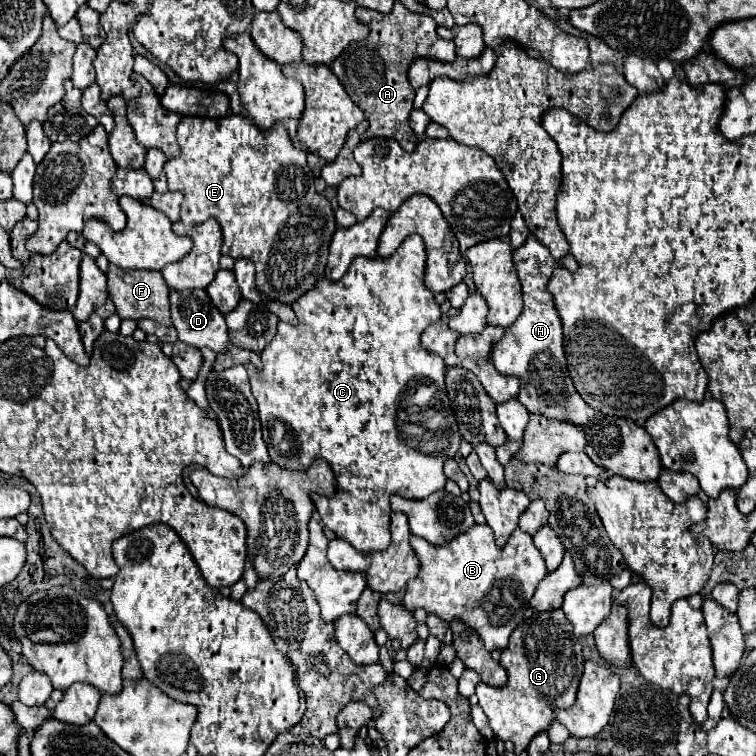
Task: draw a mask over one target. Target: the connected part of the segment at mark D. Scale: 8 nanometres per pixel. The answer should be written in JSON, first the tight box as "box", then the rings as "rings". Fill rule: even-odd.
{"box":[171,289,229,353],"rings":[[[191,289],[191,291],[171,291],[171,319],[179,333],[179,341],[193,345],[193,347],[209,347],[215,353],[223,353],[229,345],[227,325],[223,313],[211,303],[205,289]]]}

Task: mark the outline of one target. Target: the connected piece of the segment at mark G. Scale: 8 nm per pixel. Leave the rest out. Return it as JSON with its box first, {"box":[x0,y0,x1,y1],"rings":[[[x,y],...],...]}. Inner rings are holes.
{"box":[475,609,585,755],"rings":[[[561,609],[539,613],[513,631],[509,645],[501,651],[499,663],[509,675],[507,685],[497,689],[479,683],[475,695],[479,697],[479,705],[485,711],[495,737],[513,741],[515,753],[521,755],[535,735],[549,729],[555,709],[573,707],[585,663],[581,643]]]}

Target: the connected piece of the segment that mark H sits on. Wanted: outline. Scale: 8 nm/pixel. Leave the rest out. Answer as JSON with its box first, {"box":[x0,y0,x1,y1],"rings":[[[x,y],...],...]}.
{"box":[491,235,597,429],"rings":[[[529,235],[527,241],[513,251],[513,263],[515,263],[515,269],[517,269],[517,275],[519,275],[519,281],[521,281],[521,287],[523,287],[523,311],[521,315],[517,317],[517,321],[505,329],[505,335],[503,339],[495,345],[493,353],[491,353],[491,361],[495,365],[495,369],[503,375],[515,375],[519,377],[521,381],[521,391],[517,395],[517,399],[527,407],[529,413],[535,413],[535,415],[543,415],[547,419],[555,419],[555,421],[569,421],[569,423],[575,423],[577,427],[585,429],[589,419],[597,415],[595,409],[591,409],[575,391],[575,385],[571,381],[571,375],[567,371],[567,363],[565,363],[565,351],[563,351],[563,331],[562,323],[557,311],[555,311],[555,303],[551,299],[551,295],[547,293],[547,281],[551,279],[553,275],[553,269],[555,267],[565,267],[567,271],[575,273],[577,271],[577,261],[573,255],[565,255],[561,261],[555,261],[549,253],[547,253],[547,247],[543,247],[535,235]]]}

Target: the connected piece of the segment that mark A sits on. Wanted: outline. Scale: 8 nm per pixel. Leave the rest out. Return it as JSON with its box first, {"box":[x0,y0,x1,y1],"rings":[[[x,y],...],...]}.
{"box":[331,1,457,151],"rings":[[[399,1],[387,15],[363,7],[357,7],[355,15],[369,27],[369,35],[363,41],[351,43],[343,55],[331,63],[331,71],[337,75],[353,103],[363,109],[369,121],[361,141],[373,137],[391,137],[401,145],[403,151],[413,151],[419,137],[409,127],[409,113],[413,111],[415,91],[407,81],[407,69],[417,57],[453,63],[457,59],[455,43],[437,35],[437,23],[429,15],[415,15]]]}

